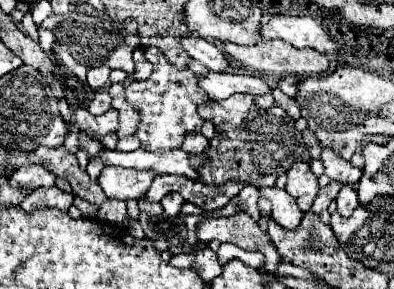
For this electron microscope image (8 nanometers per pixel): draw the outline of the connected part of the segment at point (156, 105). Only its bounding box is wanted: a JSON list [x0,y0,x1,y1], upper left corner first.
[125,47,207,151]

